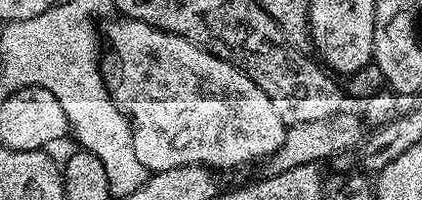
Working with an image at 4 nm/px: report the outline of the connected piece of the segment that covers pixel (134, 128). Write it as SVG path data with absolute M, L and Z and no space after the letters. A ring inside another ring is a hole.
M118 19L110 21L112 24L107 28L107 40L105 36L105 51L101 56L103 81L107 84L109 94L116 106L119 107L120 112L130 119L133 150L137 150L137 158L140 159L141 166L147 168L148 173L164 172L165 170L173 170L177 166L189 166L190 164L204 164L212 170L243 168L246 164L253 163L254 160L266 161L267 157L272 156L282 146L285 125L281 122L281 118L277 118L277 110L273 110L273 102L269 102L269 98L265 98L265 90L258 88L242 70L213 54L209 54L205 49L198 48L193 42L189 42L185 38L174 36L171 32L163 32L159 28L149 26L140 20Z

